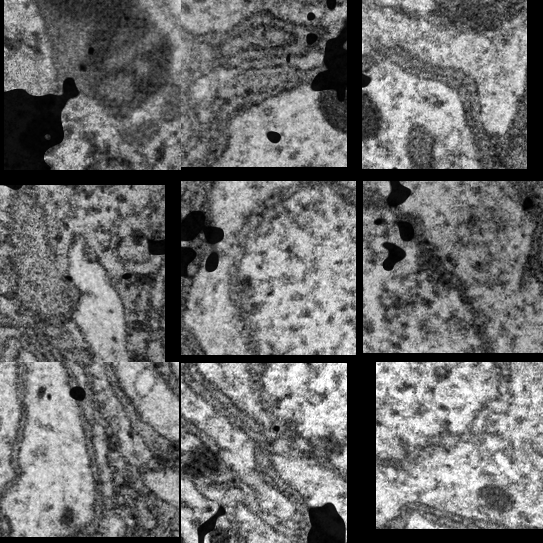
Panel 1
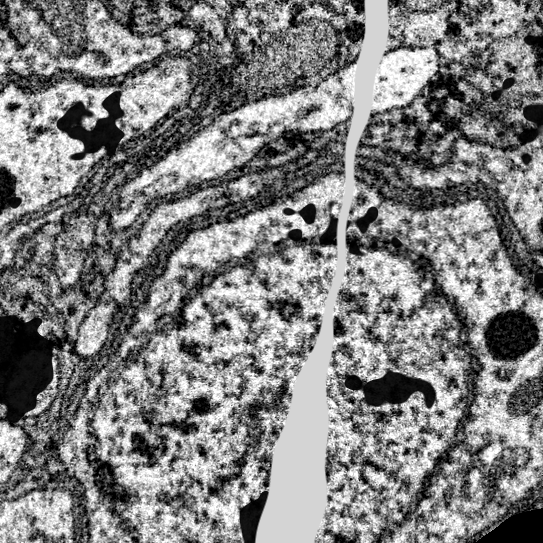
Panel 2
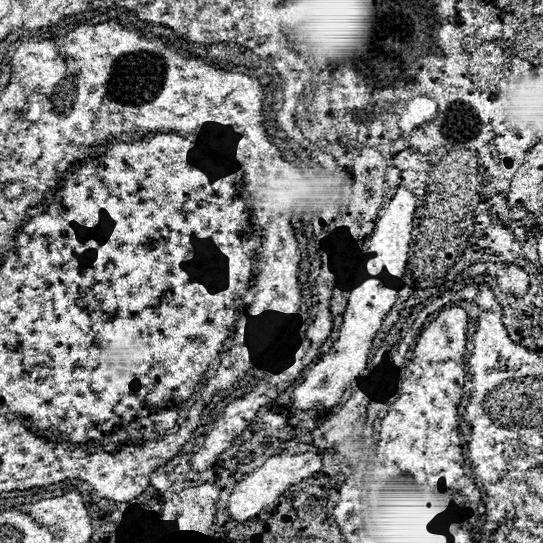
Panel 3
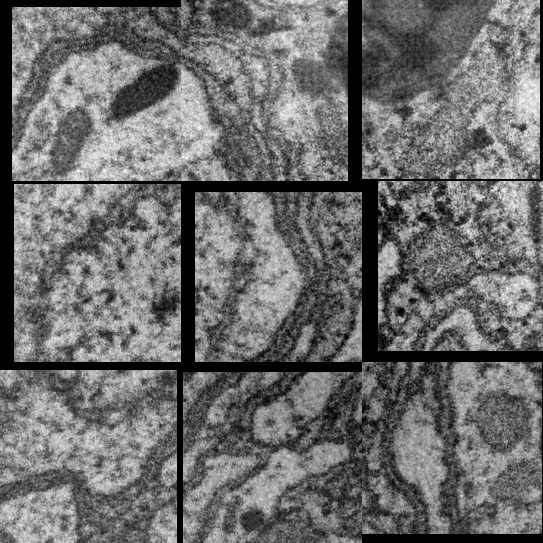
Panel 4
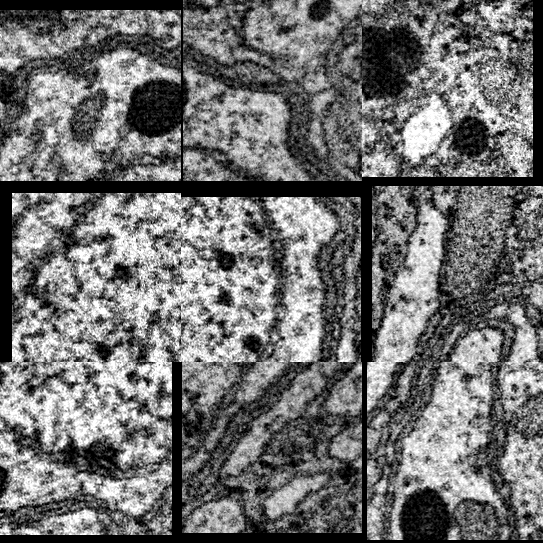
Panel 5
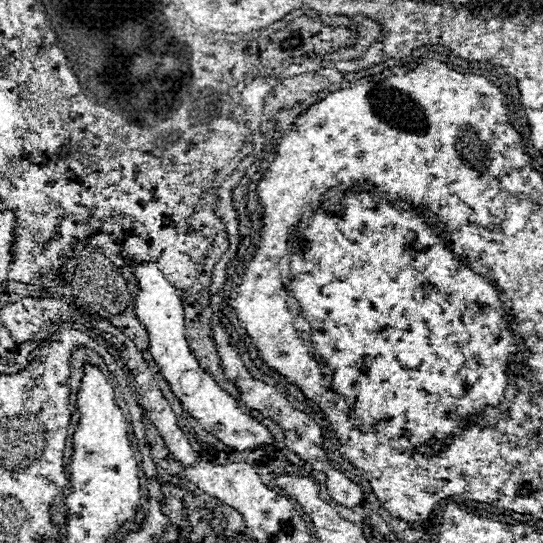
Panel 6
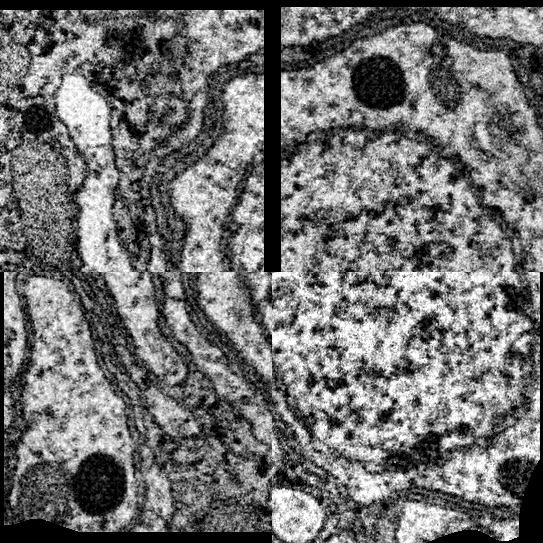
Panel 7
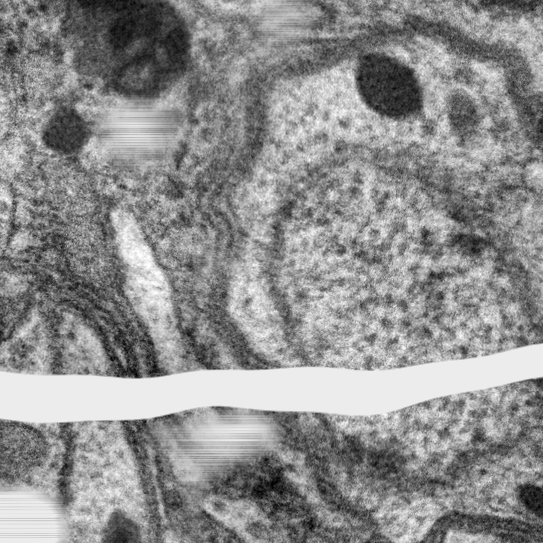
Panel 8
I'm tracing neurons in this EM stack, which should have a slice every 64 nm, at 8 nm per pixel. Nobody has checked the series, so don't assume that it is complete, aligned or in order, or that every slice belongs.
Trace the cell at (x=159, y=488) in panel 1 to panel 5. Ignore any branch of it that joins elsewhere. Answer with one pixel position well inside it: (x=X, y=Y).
(x=286, y=499)

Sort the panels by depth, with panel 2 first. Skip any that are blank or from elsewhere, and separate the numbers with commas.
2, 7, 5, 3, 8, 1, 6, 4

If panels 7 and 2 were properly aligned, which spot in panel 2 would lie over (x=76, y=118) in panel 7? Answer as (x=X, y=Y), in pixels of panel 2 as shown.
(x=388, y=73)

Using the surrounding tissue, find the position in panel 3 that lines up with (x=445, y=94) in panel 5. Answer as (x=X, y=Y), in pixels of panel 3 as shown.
(x=438, y=77)

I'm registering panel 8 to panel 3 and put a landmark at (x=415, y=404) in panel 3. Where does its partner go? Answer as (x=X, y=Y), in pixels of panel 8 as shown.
(x=109, y=444)

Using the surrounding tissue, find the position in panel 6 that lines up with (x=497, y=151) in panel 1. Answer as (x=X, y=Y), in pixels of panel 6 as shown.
(x=542, y=138)

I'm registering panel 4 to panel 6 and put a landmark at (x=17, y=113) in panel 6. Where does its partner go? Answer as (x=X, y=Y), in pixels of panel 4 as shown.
(x=514, y=92)

